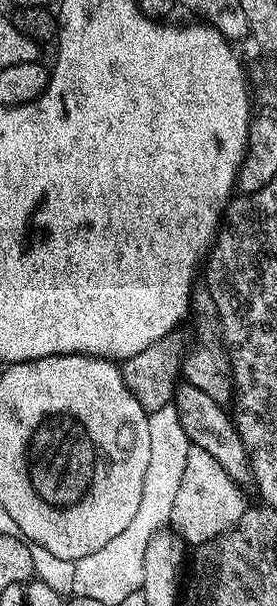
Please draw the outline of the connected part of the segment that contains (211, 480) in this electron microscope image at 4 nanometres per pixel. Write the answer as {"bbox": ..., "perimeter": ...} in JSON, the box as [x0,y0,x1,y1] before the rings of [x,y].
{"bbox":[171,448,247,547],"perimeter":[[[194,448],[189,449],[187,451],[187,463],[183,470],[182,482],[179,483],[179,491],[176,492],[175,496],[171,520],[172,528],[182,542],[189,547],[202,545],[205,541],[210,541],[219,535],[223,535],[235,523],[239,523],[239,519],[246,511],[247,502],[245,502],[245,497],[241,493],[244,493],[242,486],[233,481],[231,475],[227,475],[227,471],[223,471],[223,467],[219,467],[219,463],[215,463],[215,459],[211,459],[211,455],[207,455],[207,451]]]}

